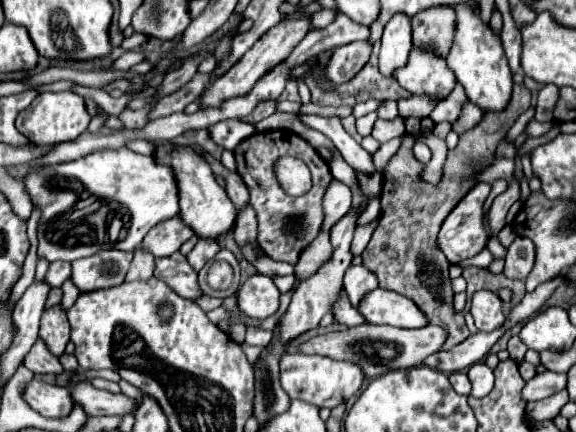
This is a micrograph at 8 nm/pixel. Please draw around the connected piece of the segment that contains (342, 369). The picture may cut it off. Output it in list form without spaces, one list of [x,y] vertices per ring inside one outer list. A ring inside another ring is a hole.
[[[283,354],[279,360],[279,380],[283,390],[291,398],[305,400],[315,406],[327,406],[335,408],[337,404],[349,400],[363,384],[363,372],[357,368],[357,364],[341,362],[341,360],[329,360],[321,356],[303,356],[303,354]]]

